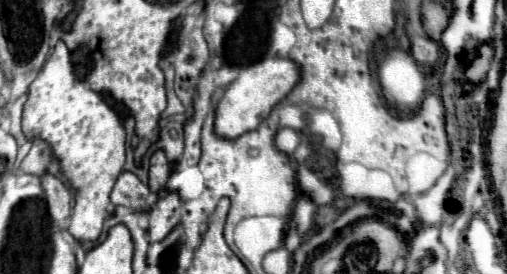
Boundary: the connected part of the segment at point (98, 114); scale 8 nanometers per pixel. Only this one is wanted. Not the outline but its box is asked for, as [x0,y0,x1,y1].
[22,40,126,240]

